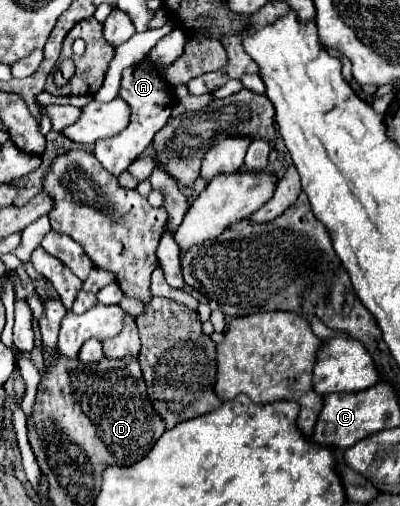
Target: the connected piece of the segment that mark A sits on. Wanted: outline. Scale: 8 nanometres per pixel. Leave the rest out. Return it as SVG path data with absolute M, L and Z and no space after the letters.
M177 27L171 33L167 33L163 39L159 39L159 43L145 55L145 59L123 71L119 97L125 99L131 107L131 123L117 137L101 139L95 143L95 157L115 177L119 177L131 165L131 161L137 159L141 151L153 141L155 133L163 125L167 125L175 107L175 99L169 95L169 83L165 81L165 65L175 63L181 57L185 43L187 43L187 33Z

